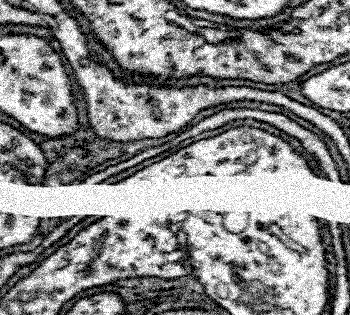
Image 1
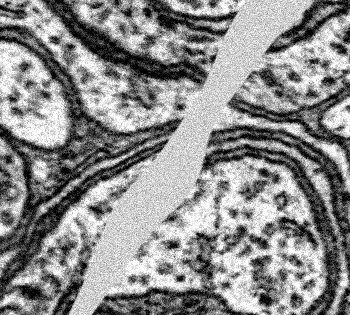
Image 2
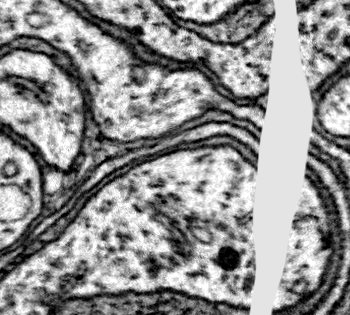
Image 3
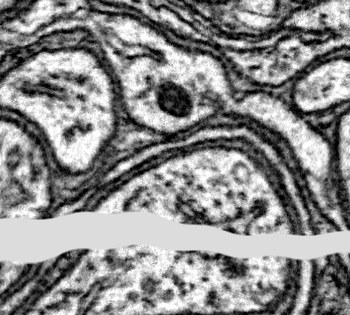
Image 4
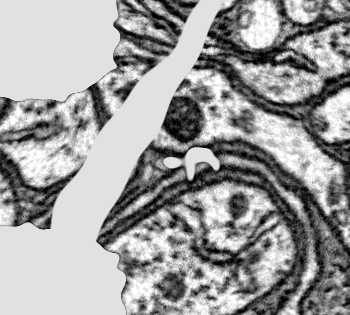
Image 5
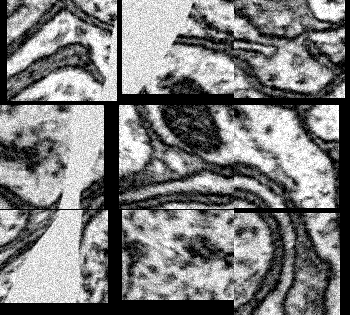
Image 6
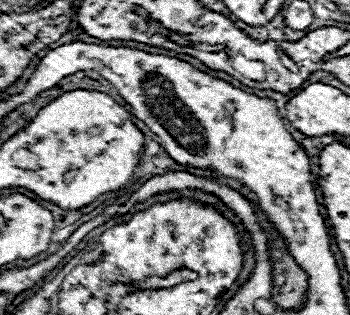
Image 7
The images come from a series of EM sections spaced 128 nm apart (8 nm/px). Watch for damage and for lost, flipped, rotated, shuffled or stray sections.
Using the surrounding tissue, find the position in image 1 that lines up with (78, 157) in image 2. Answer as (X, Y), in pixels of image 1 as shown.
(95, 158)

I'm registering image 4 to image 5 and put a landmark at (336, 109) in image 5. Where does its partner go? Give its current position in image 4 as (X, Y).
(320, 79)

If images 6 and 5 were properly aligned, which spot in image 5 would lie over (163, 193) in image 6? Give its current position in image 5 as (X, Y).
(161, 205)

